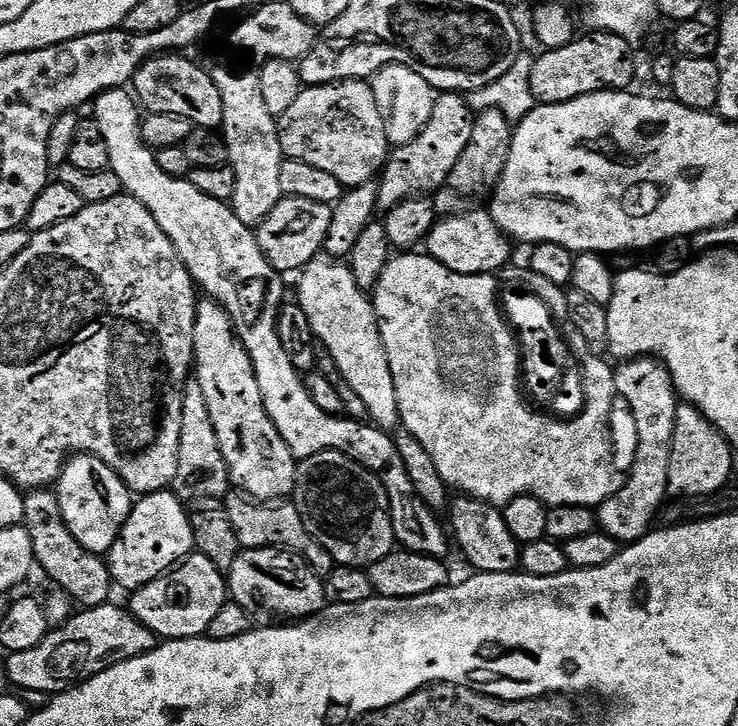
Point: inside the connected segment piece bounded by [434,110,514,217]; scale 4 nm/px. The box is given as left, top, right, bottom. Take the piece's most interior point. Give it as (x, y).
(475, 177)

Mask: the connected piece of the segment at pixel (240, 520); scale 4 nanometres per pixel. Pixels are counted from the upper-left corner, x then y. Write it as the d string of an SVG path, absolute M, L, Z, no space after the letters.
M236 490L229 491L222 503L226 514L230 514L230 522L234 526L234 534L238 534L241 549L283 548L304 557L317 576L326 578L331 574L334 567L332 555L312 537L310 530L306 530L295 503L257 502Z

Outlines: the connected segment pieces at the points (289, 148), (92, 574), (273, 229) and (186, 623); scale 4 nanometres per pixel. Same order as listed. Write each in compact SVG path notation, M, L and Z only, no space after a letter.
M363 79L341 80L335 84L317 84L305 87L299 94L294 106L286 114L278 117L280 149L289 160L306 162L317 170L326 170L334 174L345 189L356 188L359 184L371 184L379 177L389 155L390 145L386 138L386 126L374 102L371 83Z
M51 487L37 488L24 496L25 530L30 534L32 554L35 563L69 596L80 603L81 609L97 608L113 599L114 585L112 575L103 555L86 550L74 534L70 534L70 526L62 518L60 499Z
M284 196L270 210L270 214L255 229L256 241L262 246L262 254L281 274L299 273L321 255L324 240L330 230L332 208L322 202L310 202L310 198Z
M193 554L176 565L170 572L159 576L154 582L135 589L131 593L132 615L164 642L170 640L194 640L203 637L210 621L229 599L230 593L225 573L218 571L210 558Z

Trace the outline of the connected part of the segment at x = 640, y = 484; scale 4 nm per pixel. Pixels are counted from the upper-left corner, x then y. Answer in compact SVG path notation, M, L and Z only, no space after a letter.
M641 358L638 360L625 360L615 369L616 396L628 403L632 411L632 420L636 423L636 436L640 445L636 448L636 457L632 460L632 473L628 481L621 483L616 493L598 508L598 524L608 536L613 536L621 545L635 545L643 536L648 535L657 519L661 504L665 503L668 491L668 475L670 474L670 446L674 438L674 418L678 393L672 384L672 376L665 364L655 358Z

